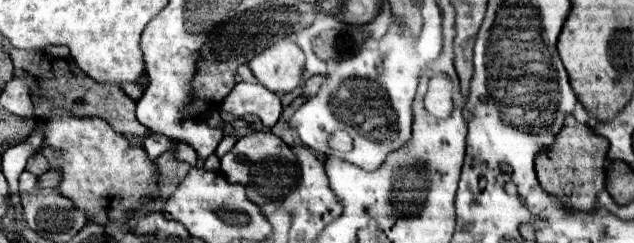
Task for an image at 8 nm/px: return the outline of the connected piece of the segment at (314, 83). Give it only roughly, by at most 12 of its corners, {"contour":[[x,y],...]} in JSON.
{"contour":[[312,76],[304,82],[302,94],[306,100],[318,92],[324,76]]}

